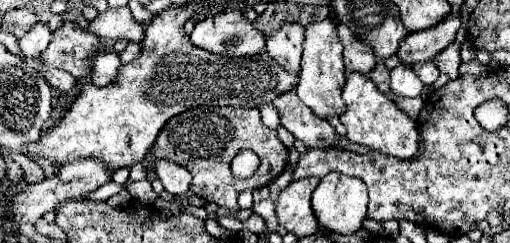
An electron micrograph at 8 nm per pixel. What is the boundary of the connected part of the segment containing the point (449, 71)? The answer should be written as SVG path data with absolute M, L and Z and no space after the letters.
M454 40L446 50L442 50L440 54L436 54L432 62L440 70L440 78L434 82L434 88L438 90L446 82L450 82L450 80L454 80L454 78L460 76L458 74L458 66L462 64L462 60L460 60L460 44Z

